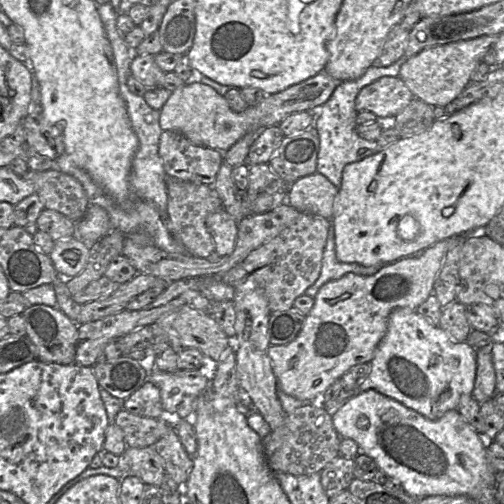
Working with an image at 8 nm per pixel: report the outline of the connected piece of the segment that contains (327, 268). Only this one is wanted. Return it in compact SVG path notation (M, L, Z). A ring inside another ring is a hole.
M330 220L330 229L322 258L321 272L317 280L305 291L305 295L314 298L319 289L327 282L340 279L347 273L370 276L378 272L383 265L363 266L357 263L342 263L336 258L335 236Z

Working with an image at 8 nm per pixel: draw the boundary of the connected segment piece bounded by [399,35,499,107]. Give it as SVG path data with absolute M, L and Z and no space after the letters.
M484 35L470 40L427 48L407 59L400 69L399 77L410 89L416 99L434 107L446 107L470 83L470 77L476 66L499 35Z

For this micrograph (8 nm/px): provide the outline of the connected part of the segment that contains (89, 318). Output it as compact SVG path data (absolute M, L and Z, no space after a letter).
M138 273L131 281L121 284L111 295L82 304L76 323L80 325L93 322L119 313L126 309L127 304L133 298L162 281L165 280L149 274Z

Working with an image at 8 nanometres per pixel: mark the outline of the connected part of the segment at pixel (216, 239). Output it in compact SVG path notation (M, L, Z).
M225 209L208 215L206 227L212 236L215 252L220 257L230 255L236 244L238 222Z

